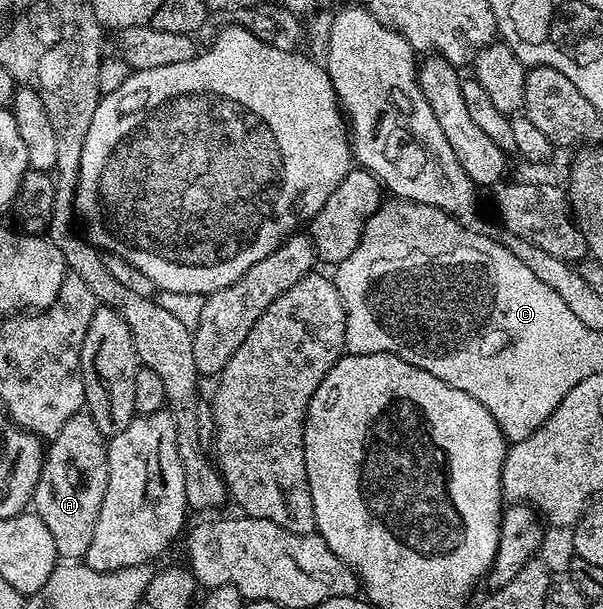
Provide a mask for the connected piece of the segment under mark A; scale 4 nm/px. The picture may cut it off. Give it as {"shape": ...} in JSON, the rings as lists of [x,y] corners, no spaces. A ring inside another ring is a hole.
{"shape":[[[87,413],[70,417],[46,447],[46,458],[38,485],[32,494],[31,506],[42,525],[54,537],[54,549],[64,561],[83,560],[90,541],[94,541],[94,525],[102,509],[108,484],[108,448],[106,437]]]}

